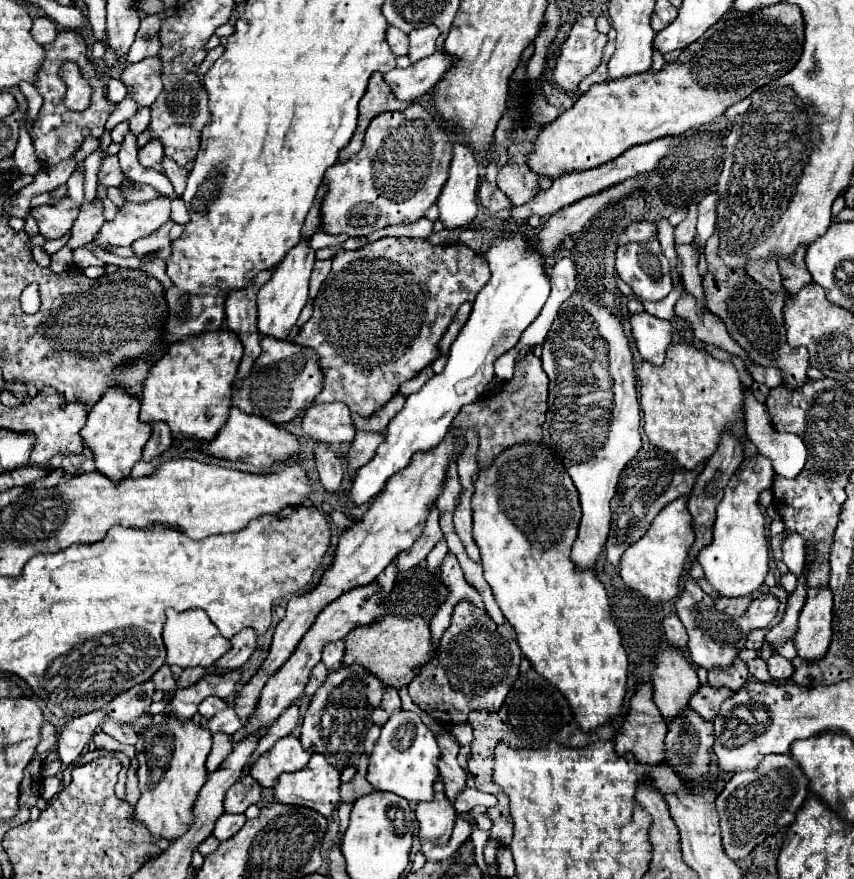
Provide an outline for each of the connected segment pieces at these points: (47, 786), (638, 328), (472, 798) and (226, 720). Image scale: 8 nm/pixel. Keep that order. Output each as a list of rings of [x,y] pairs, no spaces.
[[[46,777],[46,779],[42,781],[42,797],[44,797],[44,799],[54,797],[58,791],[60,791],[60,781],[58,781],[56,777]]]
[[[642,311],[630,317],[630,325],[642,359],[650,365],[662,365],[666,359],[666,349],[670,345],[672,323]]]
[[[466,787],[454,801],[454,807],[458,813],[468,813],[474,807],[494,807],[498,803],[498,799],[490,793],[478,791],[478,789],[470,789]]]
[[[224,709],[224,711],[218,711],[218,713],[208,721],[206,727],[208,727],[212,733],[224,731],[224,733],[232,735],[232,733],[236,733],[238,729],[242,729],[244,723],[242,723],[242,719],[236,715],[234,709]]]

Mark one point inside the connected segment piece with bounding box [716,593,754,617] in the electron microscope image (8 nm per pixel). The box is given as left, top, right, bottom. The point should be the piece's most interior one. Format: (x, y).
(735, 607)

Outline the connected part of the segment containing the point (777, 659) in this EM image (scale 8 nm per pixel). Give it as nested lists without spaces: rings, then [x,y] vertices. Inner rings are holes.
[[[772,655],[766,663],[768,663],[768,671],[770,671],[772,679],[776,679],[776,681],[786,681],[786,679],[790,679],[792,673],[794,673],[792,663],[790,663],[788,659],[780,657],[780,655]]]

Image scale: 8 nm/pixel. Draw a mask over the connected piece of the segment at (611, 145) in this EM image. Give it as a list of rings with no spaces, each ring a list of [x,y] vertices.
[[[782,1],[752,13],[726,13],[698,41],[690,43],[674,63],[666,63],[662,71],[646,71],[640,75],[592,85],[584,95],[576,99],[574,107],[566,109],[552,123],[544,125],[538,131],[532,143],[532,151],[526,155],[528,167],[530,171],[536,171],[538,177],[556,179],[564,173],[588,171],[592,167],[608,163],[634,145],[648,143],[666,135],[680,135],[688,129],[700,127],[720,117],[730,105],[752,95],[754,89],[760,89],[788,73],[800,59],[802,43],[804,21],[796,5]]]

